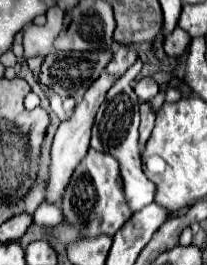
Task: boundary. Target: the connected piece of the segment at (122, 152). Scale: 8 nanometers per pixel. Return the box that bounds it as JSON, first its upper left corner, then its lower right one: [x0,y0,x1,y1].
[91,61,155,211]

